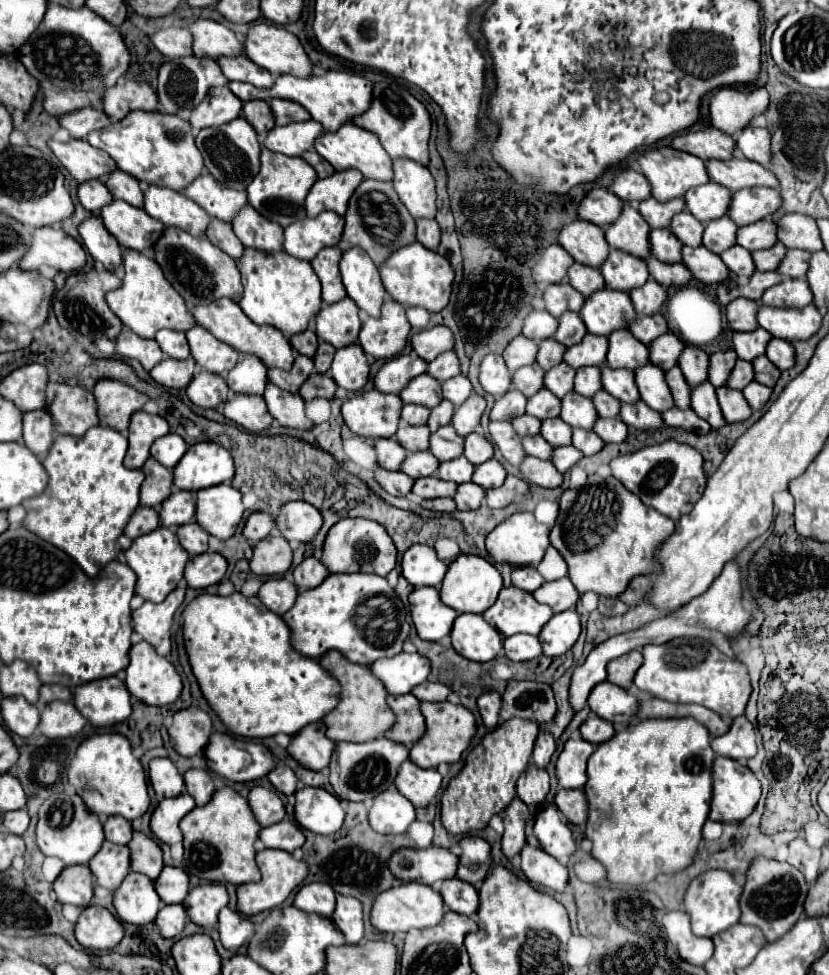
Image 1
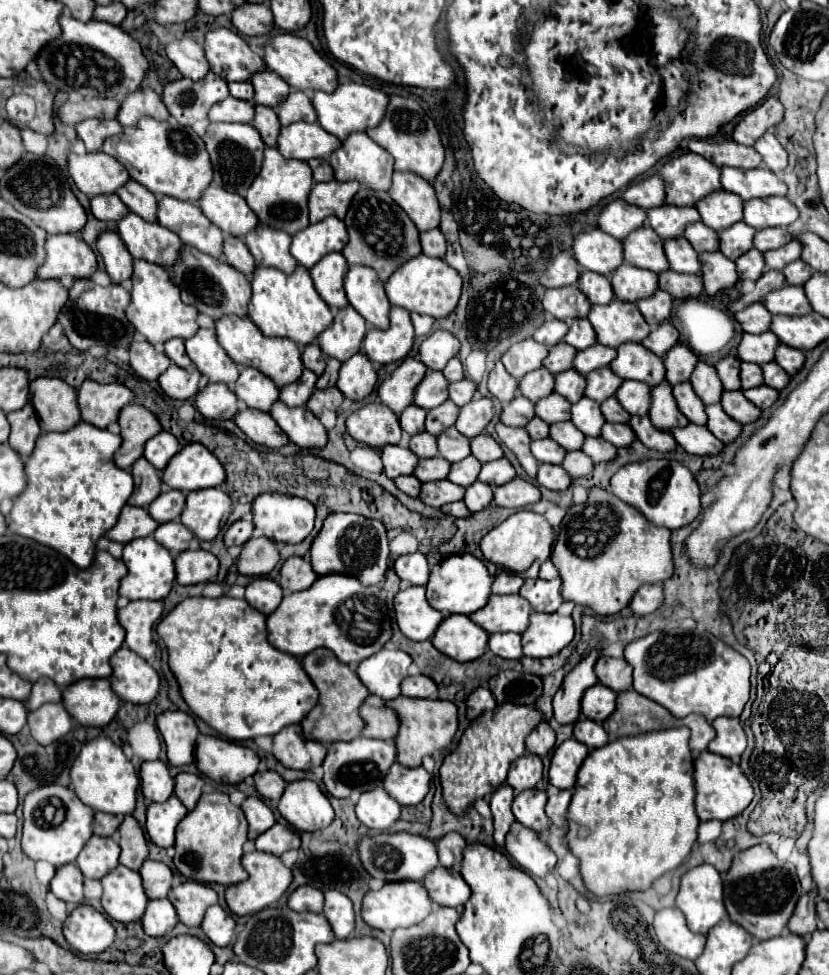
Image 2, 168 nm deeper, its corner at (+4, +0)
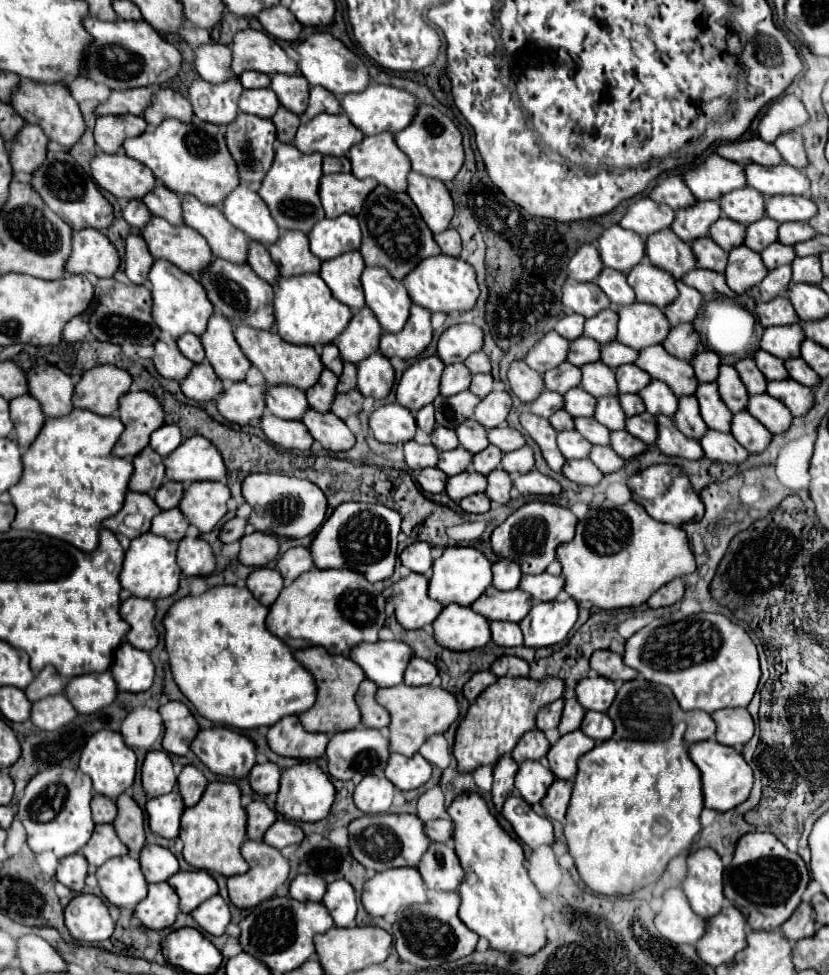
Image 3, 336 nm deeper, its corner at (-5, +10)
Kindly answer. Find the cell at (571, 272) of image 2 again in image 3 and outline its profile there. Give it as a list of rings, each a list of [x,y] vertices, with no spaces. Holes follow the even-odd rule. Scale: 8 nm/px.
[[[593,244],[581,246],[567,266],[569,278],[577,282],[593,282],[601,274],[601,270],[603,270],[603,264]]]

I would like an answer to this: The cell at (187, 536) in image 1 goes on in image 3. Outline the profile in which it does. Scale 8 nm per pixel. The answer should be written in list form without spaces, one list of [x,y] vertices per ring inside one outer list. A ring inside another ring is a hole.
[[[171,508],[165,512],[159,512],[153,520],[151,520],[151,532],[157,536],[165,536],[171,542],[179,542],[185,536],[189,522],[187,518],[181,514],[179,508]]]

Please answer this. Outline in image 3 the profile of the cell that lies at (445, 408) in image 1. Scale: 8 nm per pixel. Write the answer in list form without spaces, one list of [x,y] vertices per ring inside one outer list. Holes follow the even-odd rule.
[[[469,390],[449,396],[449,398],[437,396],[433,402],[437,424],[441,424],[445,428],[457,428],[467,418],[473,418],[473,410],[477,404],[479,404],[479,398]]]

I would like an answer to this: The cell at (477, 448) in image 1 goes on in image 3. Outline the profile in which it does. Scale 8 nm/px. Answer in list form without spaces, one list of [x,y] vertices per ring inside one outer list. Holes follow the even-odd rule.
[[[507,424],[489,430],[489,442],[495,444],[497,448],[501,448],[501,452],[513,452],[513,450],[519,450],[525,446],[523,434],[515,428],[509,428]]]

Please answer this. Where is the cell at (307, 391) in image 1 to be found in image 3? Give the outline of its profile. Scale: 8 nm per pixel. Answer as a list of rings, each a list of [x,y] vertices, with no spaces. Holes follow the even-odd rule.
[[[351,390],[347,394],[337,394],[331,412],[335,416],[339,416],[341,420],[345,420],[351,414],[359,414],[361,412],[361,404],[363,404],[363,396],[359,390]]]

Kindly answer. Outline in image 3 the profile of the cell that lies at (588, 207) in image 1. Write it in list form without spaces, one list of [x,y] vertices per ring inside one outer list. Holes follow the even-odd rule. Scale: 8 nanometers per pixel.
[[[641,198],[635,204],[629,206],[627,214],[619,222],[623,228],[637,232],[639,236],[647,238],[655,232],[661,232],[665,228],[671,228],[675,220],[673,208],[665,204],[657,204],[651,198]]]

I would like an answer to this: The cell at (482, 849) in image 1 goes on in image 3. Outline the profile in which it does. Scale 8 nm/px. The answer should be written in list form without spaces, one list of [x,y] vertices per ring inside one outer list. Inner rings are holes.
[[[437,818],[425,822],[425,834],[433,842],[451,842],[453,836],[453,824],[449,818]]]

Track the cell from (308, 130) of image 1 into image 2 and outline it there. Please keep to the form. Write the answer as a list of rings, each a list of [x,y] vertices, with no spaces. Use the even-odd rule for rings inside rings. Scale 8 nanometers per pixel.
[[[294,122],[284,126],[278,134],[278,152],[284,158],[310,160],[330,156],[332,150],[340,146],[340,140],[328,134],[318,122]]]

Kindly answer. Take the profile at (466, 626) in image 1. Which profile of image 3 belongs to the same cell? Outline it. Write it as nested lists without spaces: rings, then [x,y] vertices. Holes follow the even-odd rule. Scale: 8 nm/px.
[[[449,604],[433,622],[433,638],[447,650],[475,650],[489,642],[489,620],[471,608]]]

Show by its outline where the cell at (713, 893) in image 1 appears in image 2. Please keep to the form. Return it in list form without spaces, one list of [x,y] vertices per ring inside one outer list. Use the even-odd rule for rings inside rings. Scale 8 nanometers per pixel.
[[[710,864],[688,870],[680,882],[676,906],[684,912],[692,932],[708,934],[712,926],[728,916],[718,870]]]

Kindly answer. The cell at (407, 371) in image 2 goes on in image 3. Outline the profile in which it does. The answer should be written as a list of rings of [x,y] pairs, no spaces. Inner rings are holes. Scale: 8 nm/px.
[[[437,356],[419,358],[409,366],[397,386],[397,402],[413,414],[439,396],[439,380],[445,364]]]

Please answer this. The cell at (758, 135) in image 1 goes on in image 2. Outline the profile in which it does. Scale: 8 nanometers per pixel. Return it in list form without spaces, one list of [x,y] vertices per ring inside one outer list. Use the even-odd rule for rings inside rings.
[[[766,132],[762,138],[758,138],[754,144],[754,150],[762,156],[764,166],[768,170],[772,170],[774,174],[780,174],[784,170],[784,166],[788,164],[788,154],[772,132]]]

